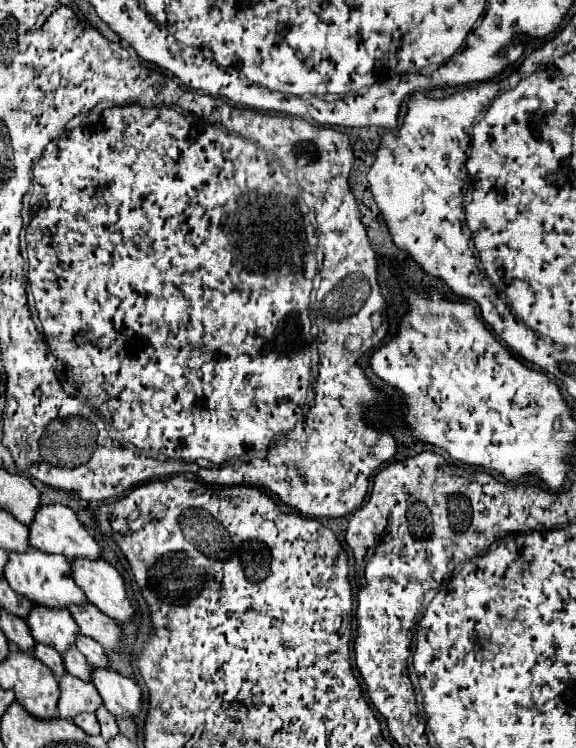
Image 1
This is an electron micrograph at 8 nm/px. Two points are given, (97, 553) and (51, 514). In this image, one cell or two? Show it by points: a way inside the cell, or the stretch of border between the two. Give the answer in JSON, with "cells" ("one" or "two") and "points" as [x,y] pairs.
{"cells":"one","points":[[74,535]]}

